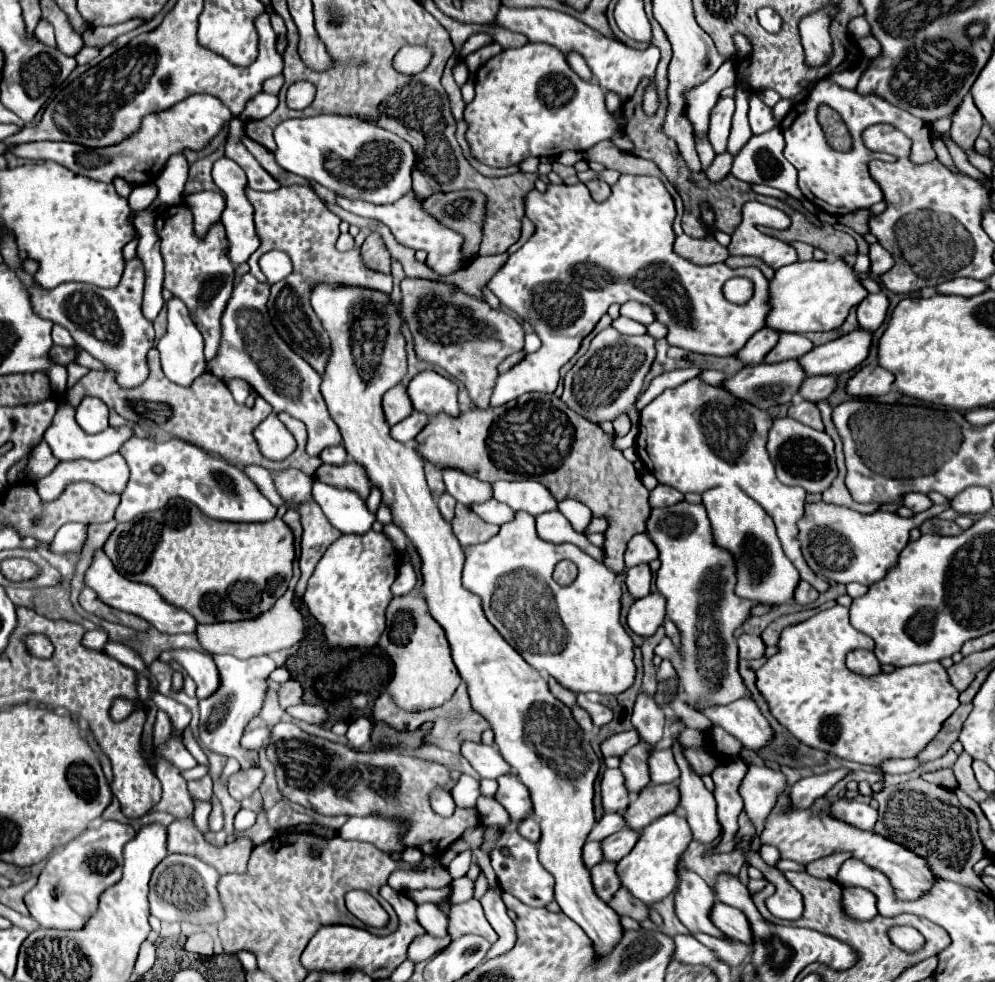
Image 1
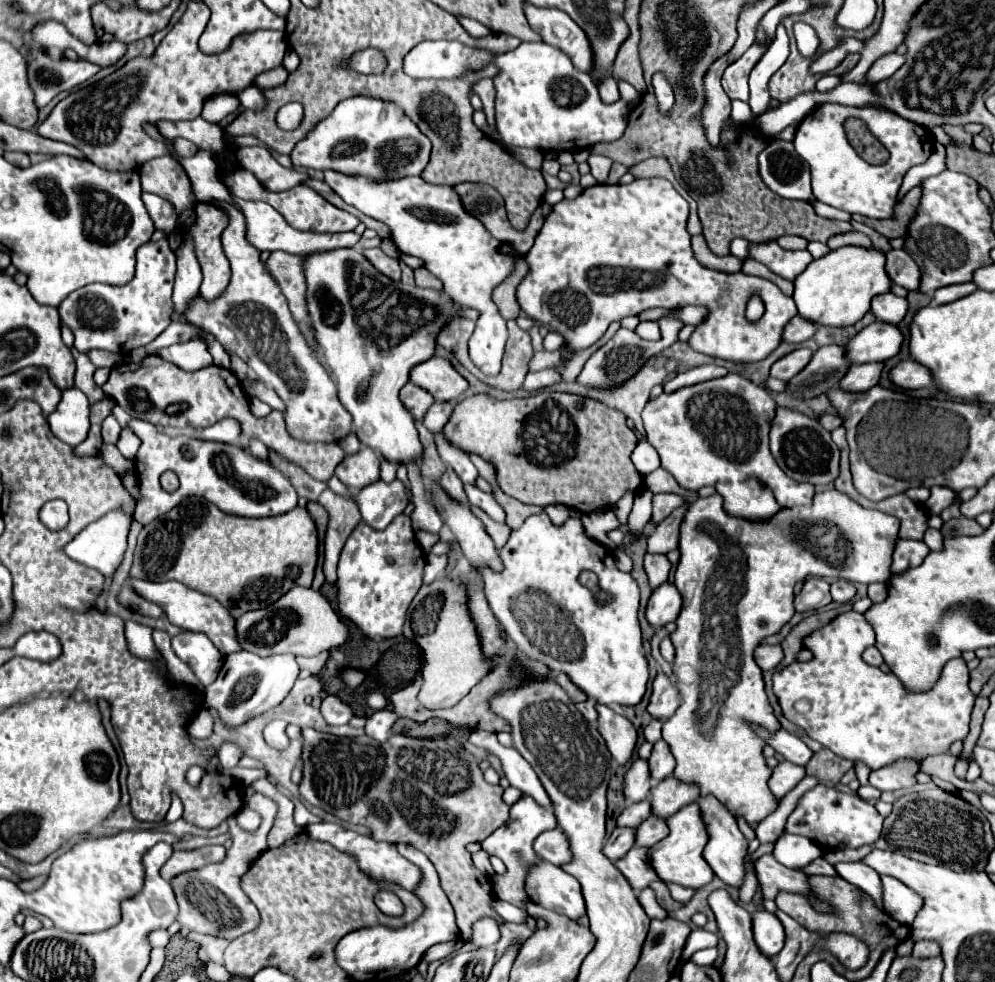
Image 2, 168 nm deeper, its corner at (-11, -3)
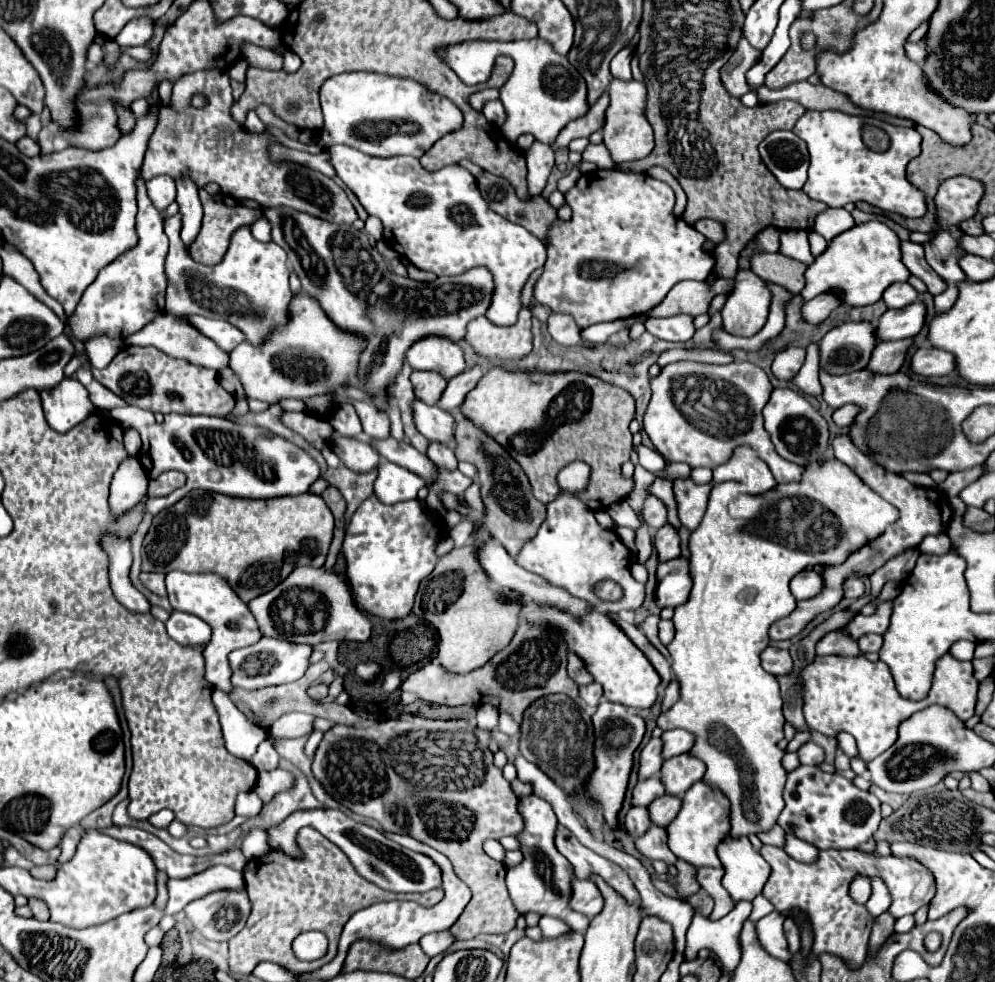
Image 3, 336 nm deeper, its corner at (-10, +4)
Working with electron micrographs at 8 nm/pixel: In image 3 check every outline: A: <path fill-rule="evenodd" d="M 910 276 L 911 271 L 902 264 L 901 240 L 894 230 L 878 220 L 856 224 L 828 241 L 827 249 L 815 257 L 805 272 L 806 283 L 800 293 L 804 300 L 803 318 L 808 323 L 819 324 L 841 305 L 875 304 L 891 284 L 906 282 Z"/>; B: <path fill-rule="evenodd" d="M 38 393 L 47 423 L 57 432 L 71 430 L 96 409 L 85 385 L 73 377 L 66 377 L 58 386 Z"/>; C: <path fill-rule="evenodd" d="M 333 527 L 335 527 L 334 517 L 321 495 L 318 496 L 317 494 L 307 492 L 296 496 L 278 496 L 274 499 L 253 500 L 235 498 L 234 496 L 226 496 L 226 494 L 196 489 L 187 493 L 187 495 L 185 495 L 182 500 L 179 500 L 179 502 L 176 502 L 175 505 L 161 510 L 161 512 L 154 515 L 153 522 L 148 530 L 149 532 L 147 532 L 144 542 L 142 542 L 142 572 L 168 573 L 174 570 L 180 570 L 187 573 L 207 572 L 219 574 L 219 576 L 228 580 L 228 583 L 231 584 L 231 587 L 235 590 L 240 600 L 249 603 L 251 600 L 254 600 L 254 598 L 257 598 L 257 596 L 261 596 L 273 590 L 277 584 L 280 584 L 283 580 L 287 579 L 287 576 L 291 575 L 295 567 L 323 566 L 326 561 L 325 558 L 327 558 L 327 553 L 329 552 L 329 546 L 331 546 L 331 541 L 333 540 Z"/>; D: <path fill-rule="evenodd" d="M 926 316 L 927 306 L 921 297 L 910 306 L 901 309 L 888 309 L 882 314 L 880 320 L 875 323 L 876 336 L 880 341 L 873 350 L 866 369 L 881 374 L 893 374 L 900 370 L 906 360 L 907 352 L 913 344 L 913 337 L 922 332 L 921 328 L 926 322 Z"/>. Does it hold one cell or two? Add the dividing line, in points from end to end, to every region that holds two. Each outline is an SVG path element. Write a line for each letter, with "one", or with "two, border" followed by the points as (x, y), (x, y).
A: two, border (804, 301), (815, 297), (819, 293), (833, 291), (840, 298), (841, 304)
B: one
C: one
D: two, border (912, 338), (906, 337), (880, 341)

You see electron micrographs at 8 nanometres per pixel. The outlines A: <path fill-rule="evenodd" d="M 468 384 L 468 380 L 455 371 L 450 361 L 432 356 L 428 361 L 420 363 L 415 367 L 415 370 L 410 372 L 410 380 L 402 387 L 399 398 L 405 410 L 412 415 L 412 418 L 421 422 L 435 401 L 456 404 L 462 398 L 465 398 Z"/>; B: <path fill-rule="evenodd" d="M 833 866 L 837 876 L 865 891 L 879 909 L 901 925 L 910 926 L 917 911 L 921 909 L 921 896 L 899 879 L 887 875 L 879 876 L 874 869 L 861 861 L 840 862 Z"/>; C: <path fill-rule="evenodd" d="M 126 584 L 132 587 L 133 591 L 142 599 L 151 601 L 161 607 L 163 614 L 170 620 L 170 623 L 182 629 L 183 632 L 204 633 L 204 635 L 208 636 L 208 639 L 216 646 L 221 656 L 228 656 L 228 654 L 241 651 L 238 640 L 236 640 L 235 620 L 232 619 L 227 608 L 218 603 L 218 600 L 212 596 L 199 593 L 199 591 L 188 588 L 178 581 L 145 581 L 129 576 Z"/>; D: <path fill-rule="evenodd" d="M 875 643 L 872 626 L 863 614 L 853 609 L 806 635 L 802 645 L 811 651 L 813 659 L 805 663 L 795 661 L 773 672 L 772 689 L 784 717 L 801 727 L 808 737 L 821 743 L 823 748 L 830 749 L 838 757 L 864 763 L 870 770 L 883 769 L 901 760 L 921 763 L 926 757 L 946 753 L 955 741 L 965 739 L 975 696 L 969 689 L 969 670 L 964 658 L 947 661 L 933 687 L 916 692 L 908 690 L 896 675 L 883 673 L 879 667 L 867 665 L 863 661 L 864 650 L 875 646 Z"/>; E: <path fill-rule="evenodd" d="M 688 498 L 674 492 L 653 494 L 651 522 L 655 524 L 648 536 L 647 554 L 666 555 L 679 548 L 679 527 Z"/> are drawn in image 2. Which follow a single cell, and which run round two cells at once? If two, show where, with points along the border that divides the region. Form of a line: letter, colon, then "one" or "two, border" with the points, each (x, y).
A: two, border (409, 381), (422, 387), (435, 400)
B: two, border (881, 876), (881, 903), (883, 909)
C: one
D: one
E: two, border (686, 504), (682, 503), (677, 506), (655, 524)

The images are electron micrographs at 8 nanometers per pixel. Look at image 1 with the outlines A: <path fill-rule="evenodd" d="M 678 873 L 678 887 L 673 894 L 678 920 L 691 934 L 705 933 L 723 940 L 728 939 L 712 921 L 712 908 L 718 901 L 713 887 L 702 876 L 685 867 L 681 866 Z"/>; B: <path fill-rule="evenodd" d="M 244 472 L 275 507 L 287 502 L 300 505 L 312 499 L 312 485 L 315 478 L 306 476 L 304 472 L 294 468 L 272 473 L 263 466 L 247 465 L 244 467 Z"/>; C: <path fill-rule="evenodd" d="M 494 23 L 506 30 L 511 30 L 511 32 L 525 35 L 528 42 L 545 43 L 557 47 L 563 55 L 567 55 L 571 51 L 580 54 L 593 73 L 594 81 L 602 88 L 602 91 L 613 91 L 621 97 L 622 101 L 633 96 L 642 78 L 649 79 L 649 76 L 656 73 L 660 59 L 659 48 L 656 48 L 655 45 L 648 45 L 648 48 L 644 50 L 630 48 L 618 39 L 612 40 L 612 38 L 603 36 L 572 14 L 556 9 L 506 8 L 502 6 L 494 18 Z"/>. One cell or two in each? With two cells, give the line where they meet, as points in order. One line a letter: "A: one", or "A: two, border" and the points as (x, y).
A: one
B: two, border (272, 473), (276, 491), (286, 502)
C: one

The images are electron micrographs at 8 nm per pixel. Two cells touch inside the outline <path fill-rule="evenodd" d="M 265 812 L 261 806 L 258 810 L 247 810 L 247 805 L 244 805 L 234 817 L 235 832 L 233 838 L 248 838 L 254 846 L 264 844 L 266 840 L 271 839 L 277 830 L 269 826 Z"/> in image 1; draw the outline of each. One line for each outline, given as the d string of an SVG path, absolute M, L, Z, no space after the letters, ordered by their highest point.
M244 805L234 817L235 830L241 831L247 830L247 828L251 828L253 823L256 822L256 813L257 810L247 810L247 805Z
M259 806L256 813L256 822L253 823L253 826L251 826L251 828L247 828L247 830L235 830L233 838L248 838L251 842L253 842L254 846L264 844L266 840L271 839L271 837L276 834L277 830L269 826L267 818L265 818L265 812L264 808Z

